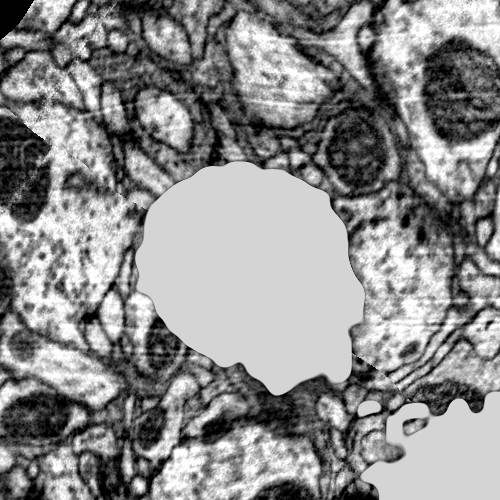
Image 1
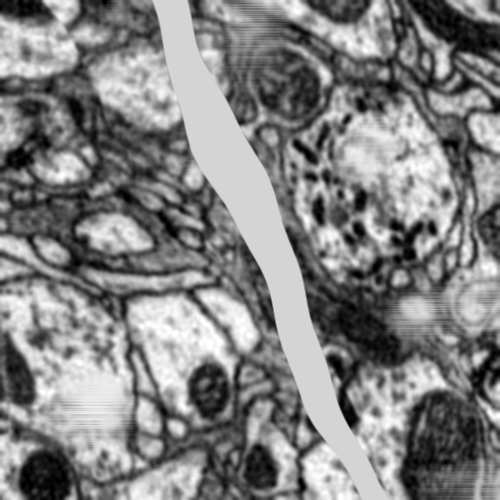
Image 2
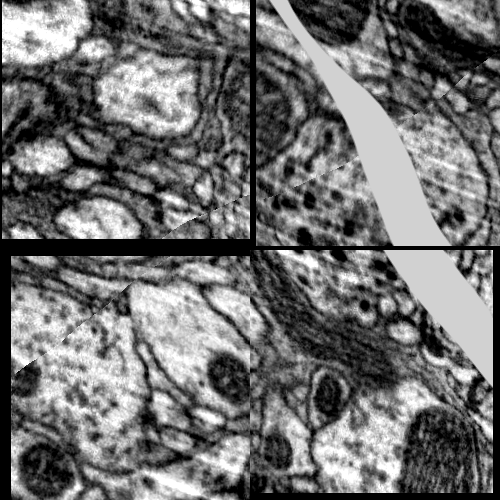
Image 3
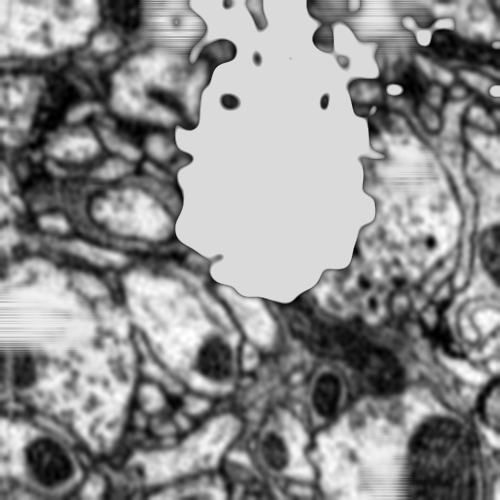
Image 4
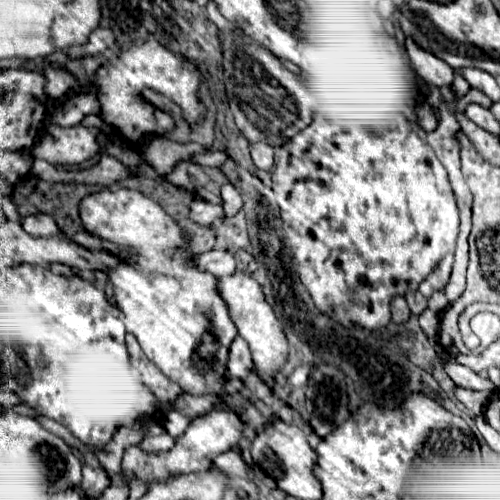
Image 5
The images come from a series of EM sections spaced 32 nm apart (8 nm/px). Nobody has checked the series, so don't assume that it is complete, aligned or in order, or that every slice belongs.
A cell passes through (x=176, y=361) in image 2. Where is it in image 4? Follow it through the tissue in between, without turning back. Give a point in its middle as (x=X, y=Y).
(x=191, y=333)

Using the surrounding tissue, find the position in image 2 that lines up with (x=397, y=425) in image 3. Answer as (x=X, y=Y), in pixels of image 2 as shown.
(x=400, y=411)

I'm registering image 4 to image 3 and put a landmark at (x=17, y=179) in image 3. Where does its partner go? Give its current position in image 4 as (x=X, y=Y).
(x=52, y=166)

